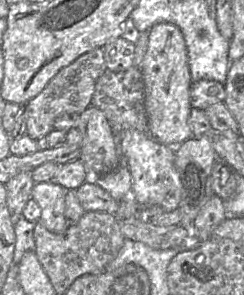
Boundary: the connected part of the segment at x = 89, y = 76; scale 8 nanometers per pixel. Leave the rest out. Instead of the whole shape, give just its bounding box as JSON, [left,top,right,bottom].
[26,48,106,140]

